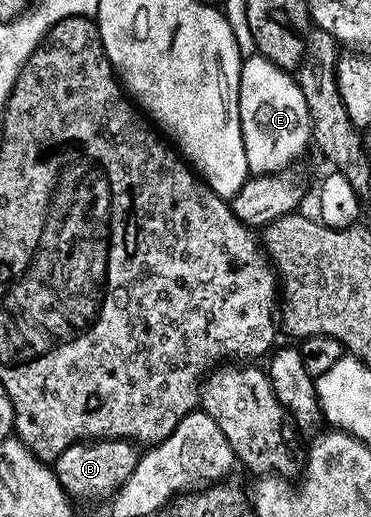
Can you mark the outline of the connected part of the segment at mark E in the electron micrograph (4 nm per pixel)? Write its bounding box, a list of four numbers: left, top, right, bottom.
[240,56,311,173]

